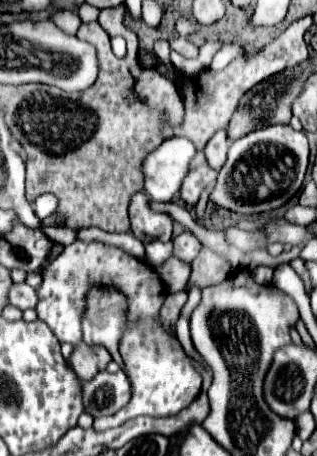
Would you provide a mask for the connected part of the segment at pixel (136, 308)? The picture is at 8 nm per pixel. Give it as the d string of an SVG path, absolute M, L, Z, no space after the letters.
M75 240L71 246L65 246L63 254L59 254L41 272L41 276L43 284L37 288L39 320L47 322L59 342L69 342L73 346L81 342L81 318L85 314L87 294L91 286L115 288L117 292L127 296L127 328L125 336L121 336L119 352L127 364L127 376L133 386L133 396L129 404L113 416L95 418L93 428L115 428L135 416L173 416L197 398L197 394L201 392L201 374L183 352L179 340L167 334L159 324L159 310L165 302L165 284L147 262L117 246L109 246L97 240Z

